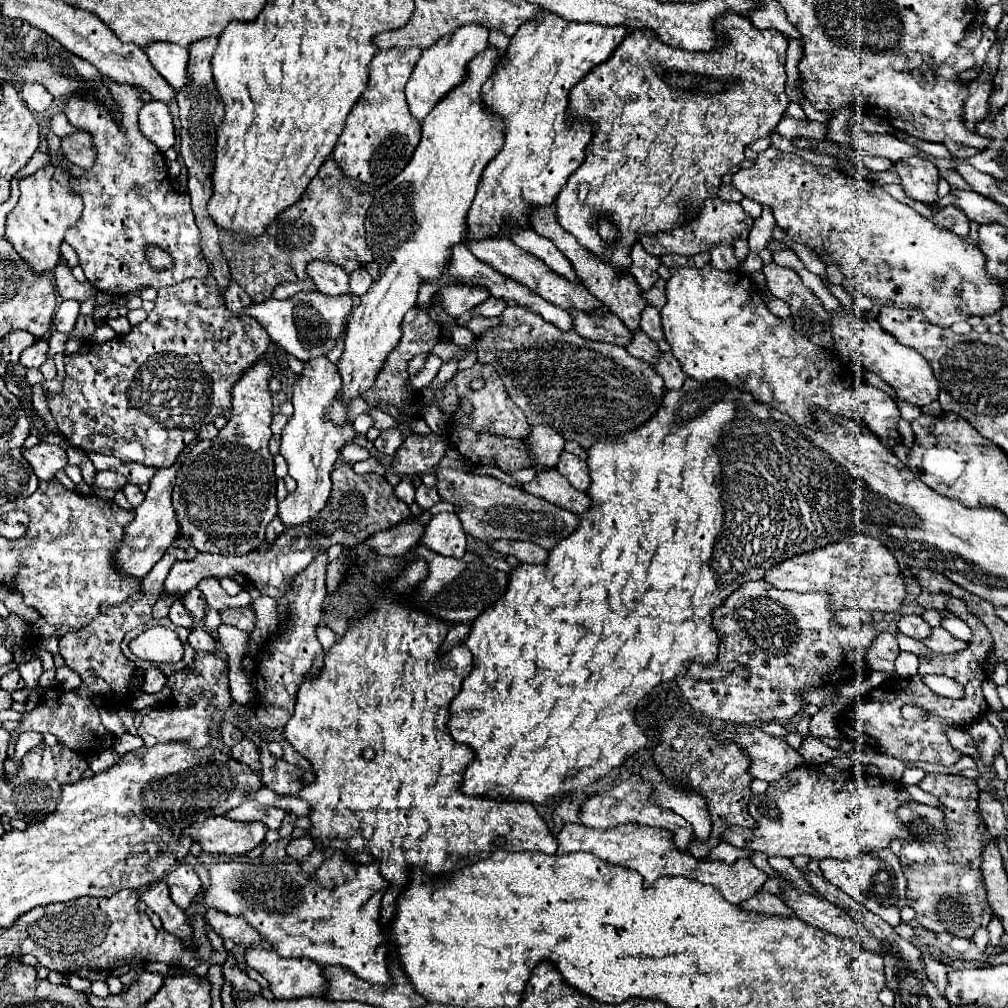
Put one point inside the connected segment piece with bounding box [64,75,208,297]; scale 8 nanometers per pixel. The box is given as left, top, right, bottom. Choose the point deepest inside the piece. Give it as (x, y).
(129, 203)

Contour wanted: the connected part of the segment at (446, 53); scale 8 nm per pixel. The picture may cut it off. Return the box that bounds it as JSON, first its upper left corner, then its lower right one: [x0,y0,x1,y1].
[406,25,488,121]

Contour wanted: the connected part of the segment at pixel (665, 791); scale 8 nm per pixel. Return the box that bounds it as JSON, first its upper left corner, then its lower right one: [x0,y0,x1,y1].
[640,763,710,841]

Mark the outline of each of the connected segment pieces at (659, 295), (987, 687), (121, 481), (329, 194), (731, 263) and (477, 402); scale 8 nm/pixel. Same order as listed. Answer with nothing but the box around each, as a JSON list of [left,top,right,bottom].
[[642,279,666,311],[982,679,1004,713],[96,471,128,489],[220,159,376,303],[710,245,740,271],[454,363,530,437]]

